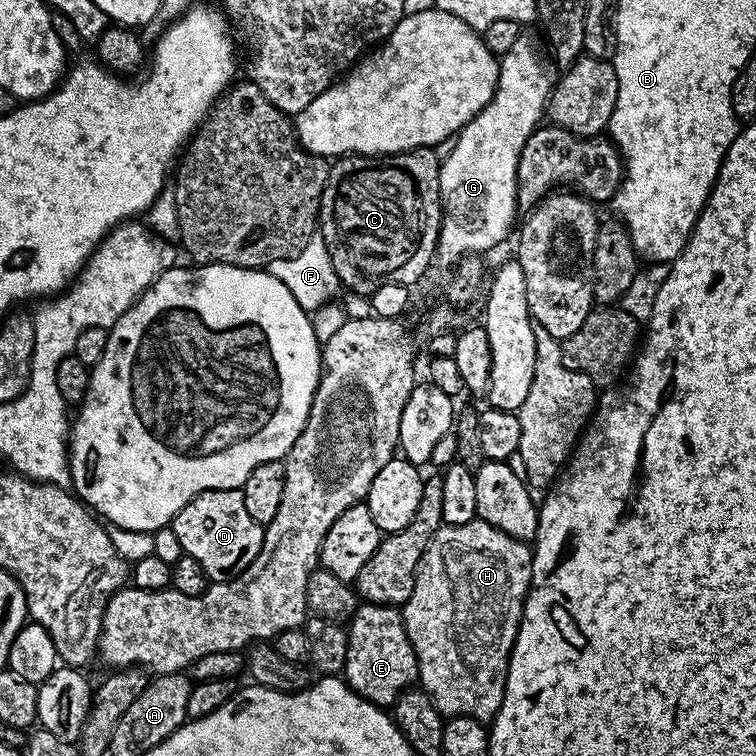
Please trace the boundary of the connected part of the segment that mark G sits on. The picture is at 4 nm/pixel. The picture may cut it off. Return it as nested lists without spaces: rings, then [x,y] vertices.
[[[522,34],[506,54],[499,57],[500,73],[490,102],[475,118],[459,131],[458,146],[440,166],[440,237],[436,243],[435,263],[455,266],[465,256],[488,254],[508,236],[512,219],[518,215],[516,206],[516,171],[522,146],[545,119],[548,97],[552,95],[558,79],[557,69],[541,41],[528,34]]]

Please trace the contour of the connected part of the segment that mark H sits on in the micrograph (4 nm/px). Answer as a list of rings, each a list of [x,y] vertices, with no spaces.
[[[479,518],[461,524],[444,524],[434,534],[430,546],[426,546],[426,554],[422,554],[422,558],[418,562],[418,570],[414,578],[414,594],[410,594],[408,601],[402,605],[402,611],[404,629],[414,646],[414,654],[418,658],[419,687],[427,692],[441,716],[445,718],[469,716],[481,722],[490,722],[498,714],[506,690],[506,674],[508,673],[510,654],[524,617],[524,599],[528,597],[528,587],[532,581],[532,550],[533,545],[529,541],[514,538],[510,534],[490,526],[490,522]]]

